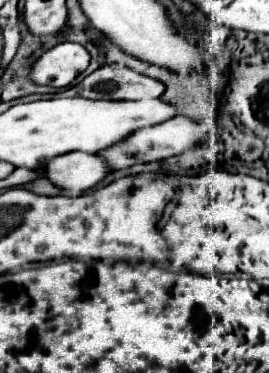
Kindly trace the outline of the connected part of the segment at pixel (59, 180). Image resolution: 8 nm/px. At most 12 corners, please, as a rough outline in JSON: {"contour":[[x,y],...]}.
{"contour":[[66,153],[46,165],[60,189],[88,191],[108,173],[94,153]]}

